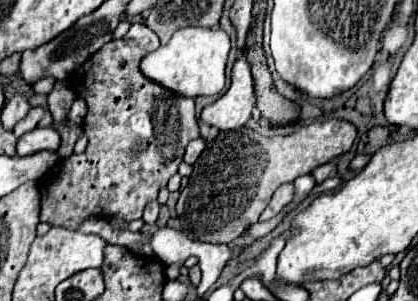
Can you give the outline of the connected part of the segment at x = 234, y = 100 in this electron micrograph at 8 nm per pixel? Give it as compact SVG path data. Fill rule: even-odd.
M240 57L232 67L228 91L218 101L206 105L202 109L200 119L206 125L218 127L220 131L240 129L248 121L254 109L254 103L256 103L256 97L254 97L250 65L244 57Z

